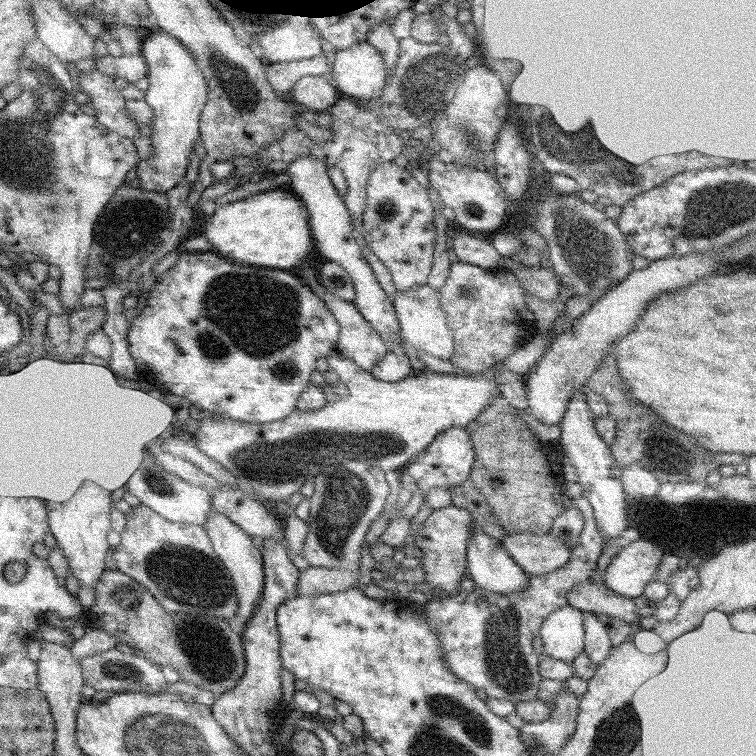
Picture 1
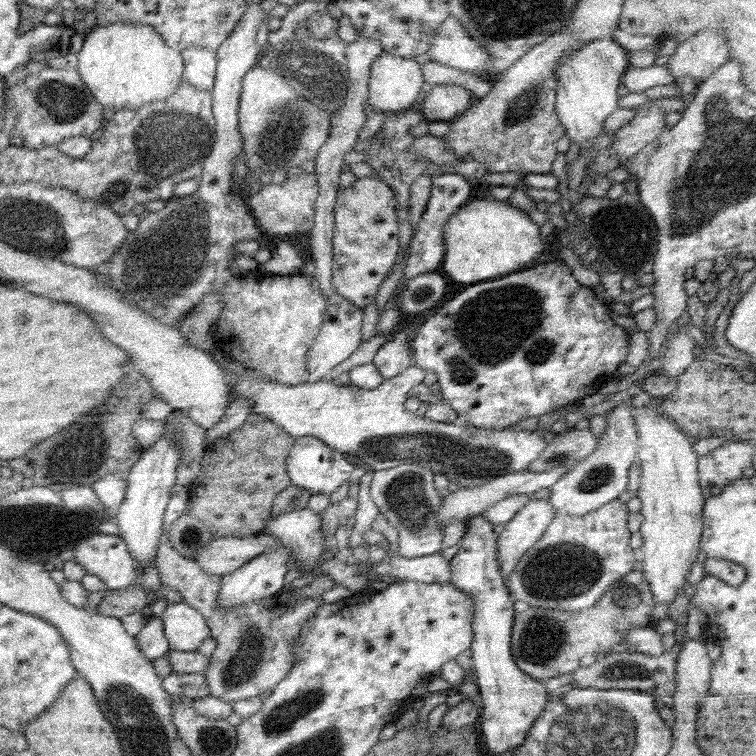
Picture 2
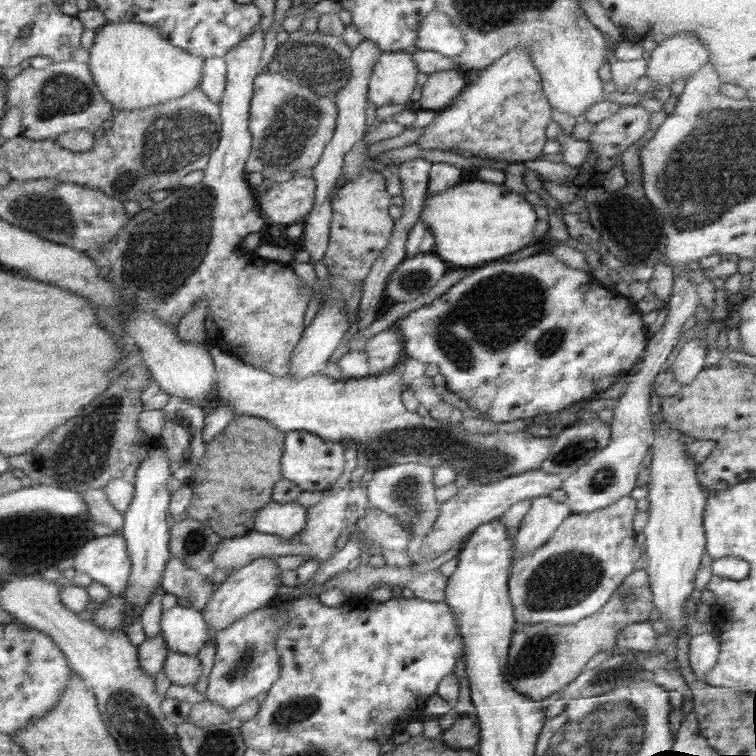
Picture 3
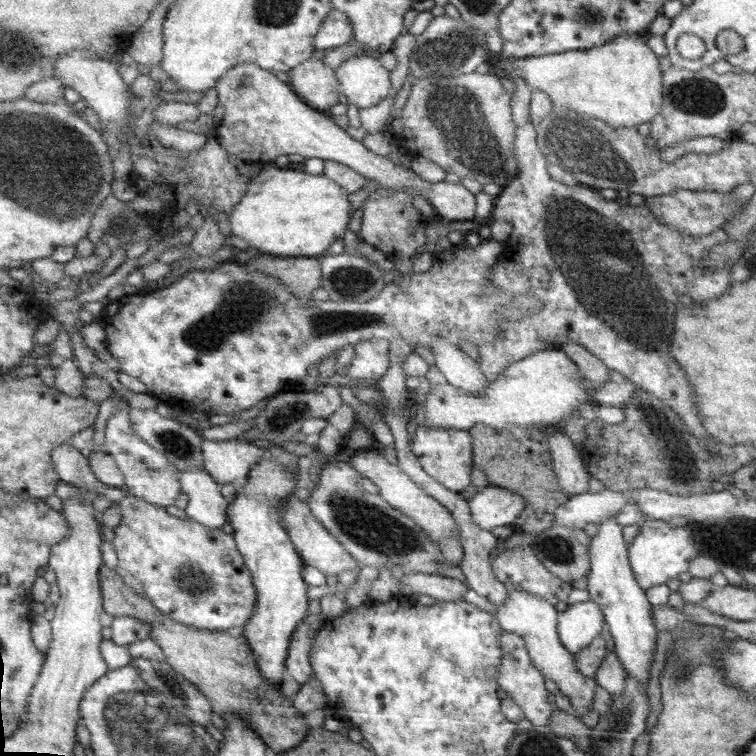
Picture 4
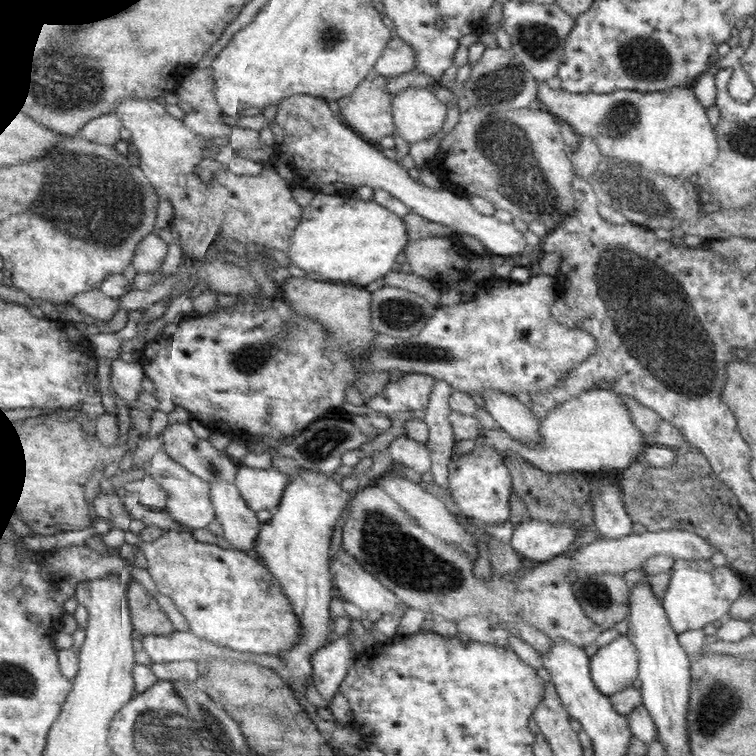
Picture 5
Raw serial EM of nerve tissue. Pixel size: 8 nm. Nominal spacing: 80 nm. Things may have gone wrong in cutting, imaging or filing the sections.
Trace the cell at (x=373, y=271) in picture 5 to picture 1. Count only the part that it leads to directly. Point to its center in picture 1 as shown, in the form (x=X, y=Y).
(x=273, y=229)

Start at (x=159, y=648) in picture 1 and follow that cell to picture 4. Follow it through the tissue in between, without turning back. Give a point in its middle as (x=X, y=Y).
(x=223, y=665)

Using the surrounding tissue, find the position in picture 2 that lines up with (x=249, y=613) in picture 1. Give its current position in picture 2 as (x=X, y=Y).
(x=505, y=598)

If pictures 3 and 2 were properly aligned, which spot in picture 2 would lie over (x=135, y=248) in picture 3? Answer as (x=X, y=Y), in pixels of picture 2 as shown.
(x=129, y=260)

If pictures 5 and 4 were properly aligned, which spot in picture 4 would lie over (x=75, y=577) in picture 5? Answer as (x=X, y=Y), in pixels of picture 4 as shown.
(x=43, y=541)

